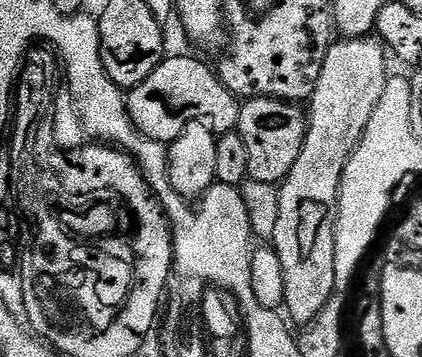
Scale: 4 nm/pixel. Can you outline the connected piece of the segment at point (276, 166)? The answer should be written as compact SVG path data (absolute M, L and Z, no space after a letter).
M253 97L240 104L237 132L241 135L241 139L245 139L245 148L249 154L247 175L250 180L278 186L287 178L293 163L297 163L297 155L301 155L301 147L305 143L305 135L307 134L307 113L299 109L302 108L298 104L279 101L275 97Z

